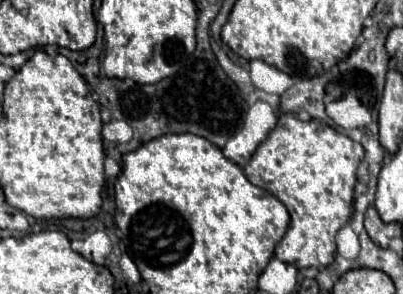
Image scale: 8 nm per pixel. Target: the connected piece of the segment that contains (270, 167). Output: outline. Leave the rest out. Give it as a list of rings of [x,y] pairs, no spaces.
[[[281,115],[275,129],[269,137],[257,147],[251,161],[243,167],[245,177],[275,195],[289,211],[291,223],[285,237],[275,247],[275,257],[285,261],[297,269],[305,267],[327,267],[335,259],[335,235],[341,227],[349,223],[351,205],[353,205],[353,187],[355,187],[355,171],[359,161],[363,159],[363,147],[349,139],[347,135],[331,129],[321,121],[299,121],[295,115]]]

